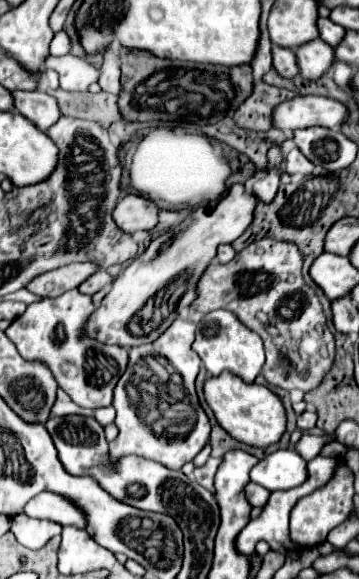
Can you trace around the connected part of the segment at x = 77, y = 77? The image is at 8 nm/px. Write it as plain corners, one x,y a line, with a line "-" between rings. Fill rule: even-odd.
50,56
46,60
46,66
56,70
60,74
60,88
64,90
76,90
76,92
84,92
92,82
98,80
98,72
88,66
88,62
72,62
70,60
72,56
60,56
60,58
54,58

